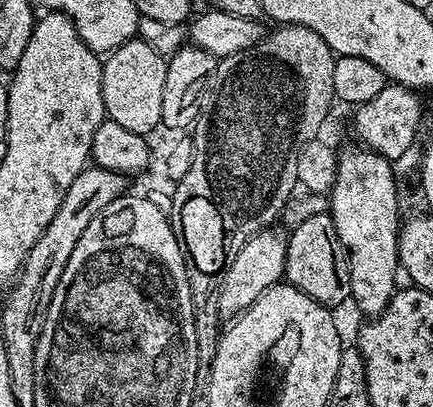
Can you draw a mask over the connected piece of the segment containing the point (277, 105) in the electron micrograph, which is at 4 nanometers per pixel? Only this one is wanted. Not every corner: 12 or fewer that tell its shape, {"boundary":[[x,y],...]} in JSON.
{"boundary":[[278,25],[217,63],[176,179],[199,360],[219,284],[298,189],[337,58]]}

